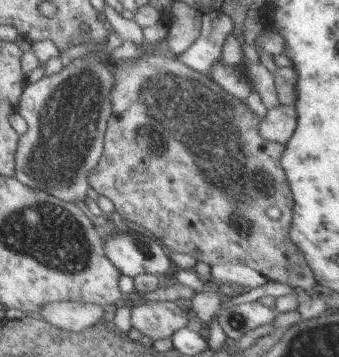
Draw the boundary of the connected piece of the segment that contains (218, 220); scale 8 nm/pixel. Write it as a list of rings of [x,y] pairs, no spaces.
[[[150,54],[133,59],[127,57],[119,63],[109,64],[109,66],[112,76],[114,76],[114,88],[112,88],[110,94],[112,109],[107,121],[101,158],[96,164],[96,168],[88,174],[90,187],[99,195],[113,201],[116,208],[115,212],[123,220],[132,222],[137,229],[154,236],[162,246],[170,248],[171,253],[194,252],[194,256],[198,256],[198,260],[206,260],[208,265],[222,265],[226,262],[236,262],[242,265],[250,264],[250,268],[258,268],[258,273],[266,272],[266,276],[282,276],[282,280],[286,280],[286,285],[298,286],[311,293],[312,288],[317,284],[314,274],[306,264],[303,254],[289,236],[289,228],[293,219],[294,200],[285,172],[281,167],[281,156],[285,151],[285,145],[279,145],[260,138],[258,130],[262,118],[250,110],[247,101],[240,101],[230,96],[208,75],[197,73],[177,58],[166,57],[166,55]]]

